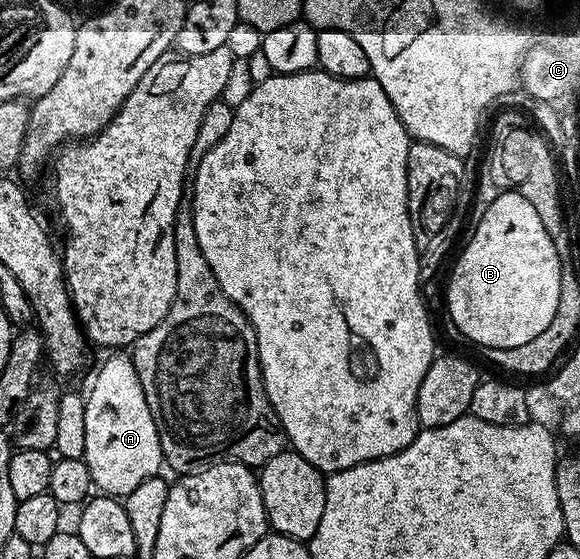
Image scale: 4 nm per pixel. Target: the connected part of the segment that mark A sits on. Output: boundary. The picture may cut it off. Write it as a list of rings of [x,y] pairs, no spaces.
[[[109,354],[101,364],[85,396],[85,437],[83,446],[85,464],[93,475],[92,487],[98,493],[124,498],[147,478],[162,471],[161,443],[151,406],[143,394],[139,374],[133,365],[132,355]]]

